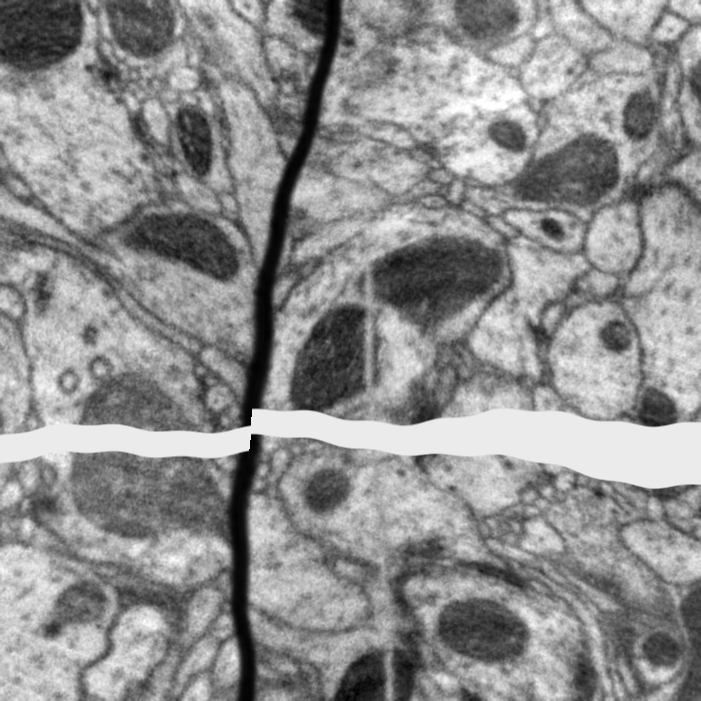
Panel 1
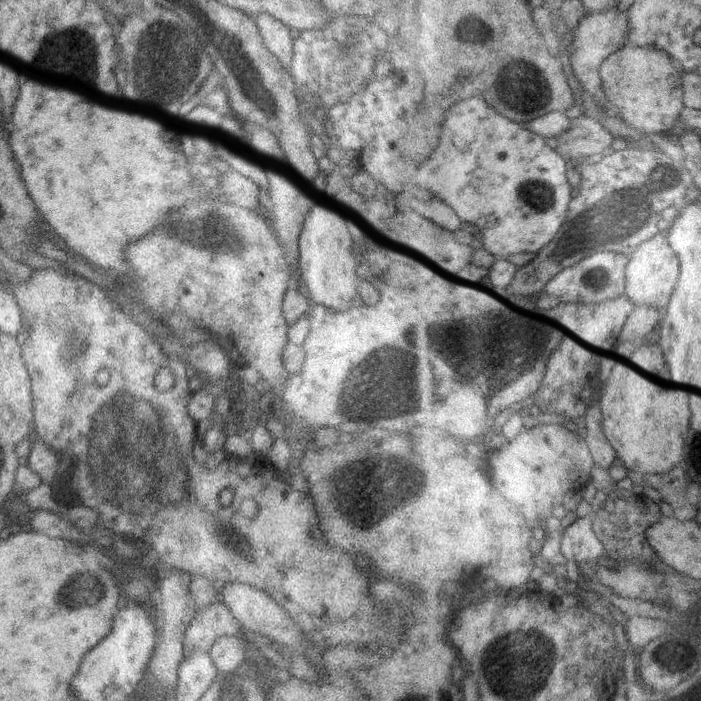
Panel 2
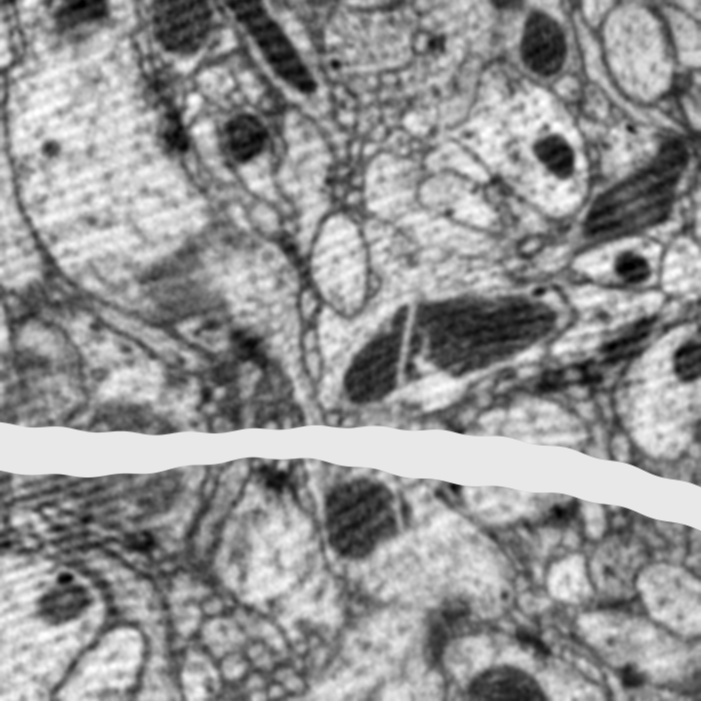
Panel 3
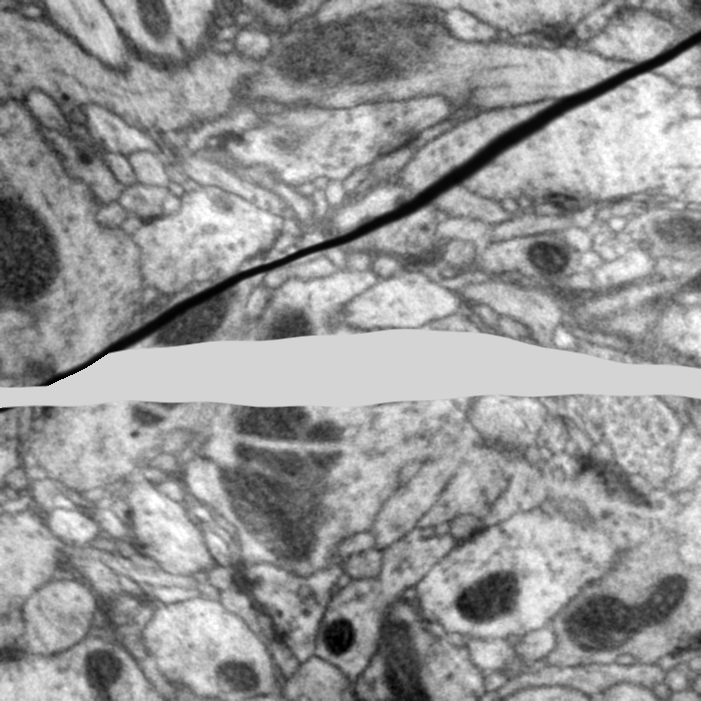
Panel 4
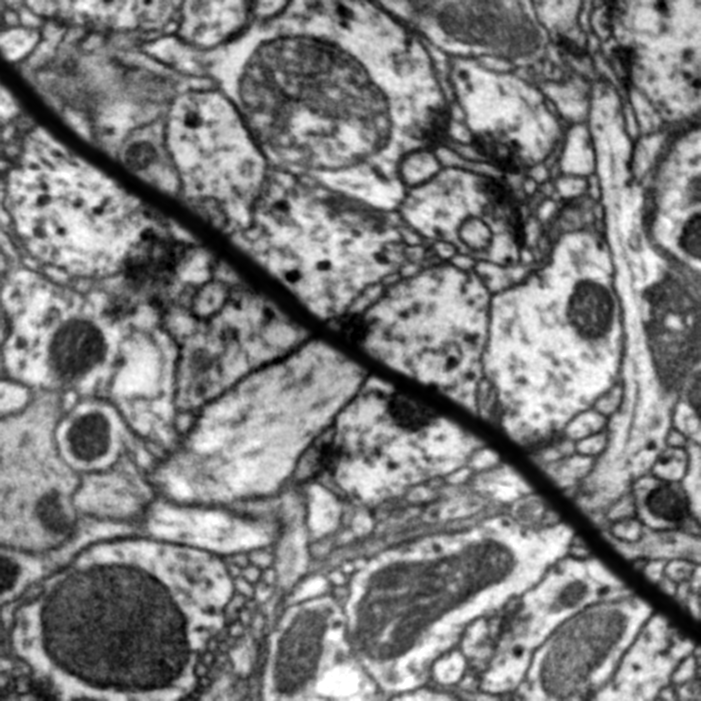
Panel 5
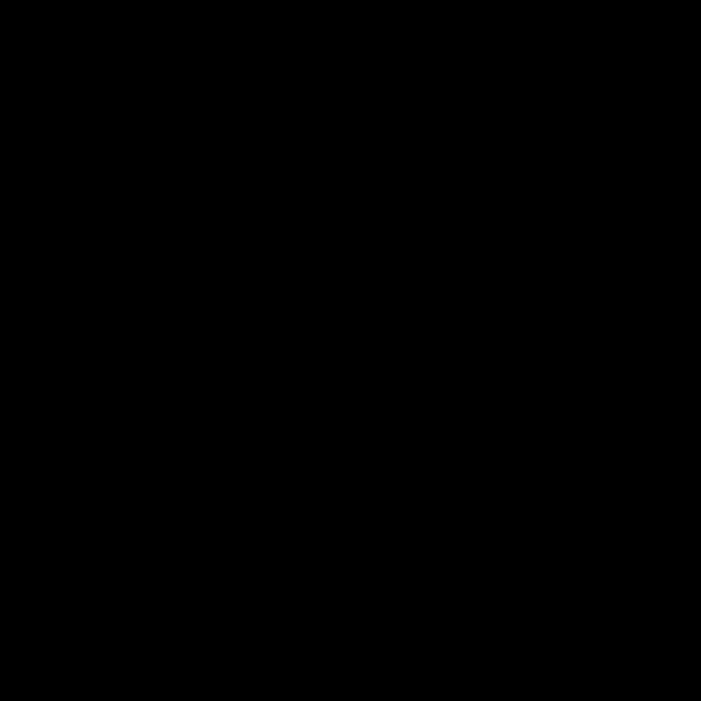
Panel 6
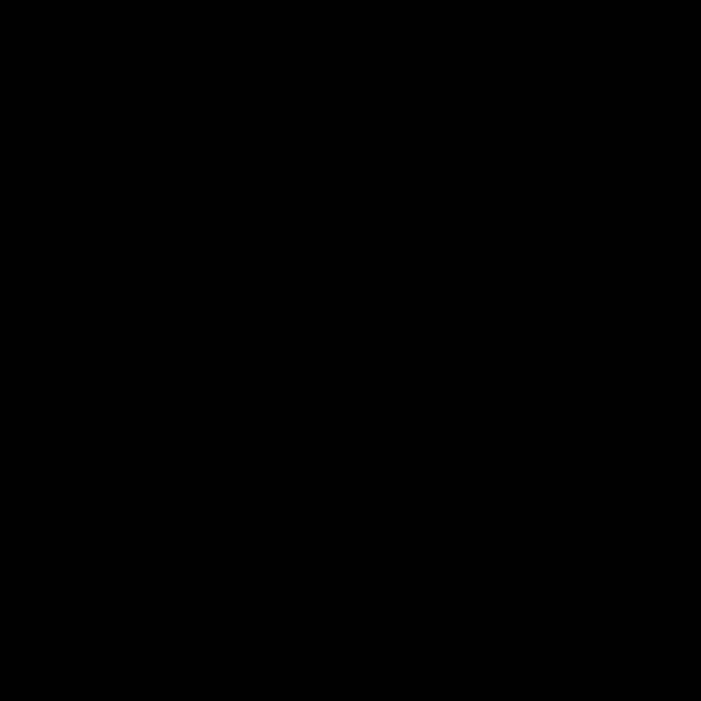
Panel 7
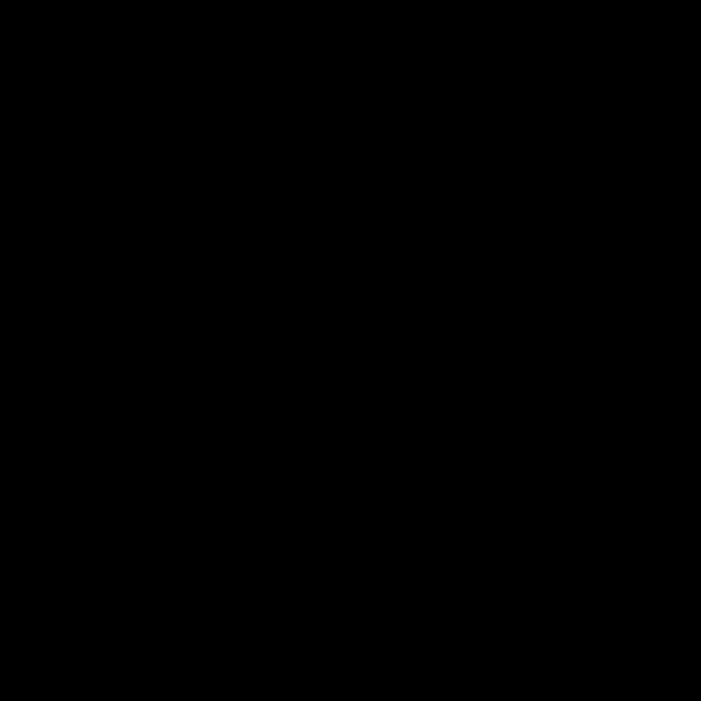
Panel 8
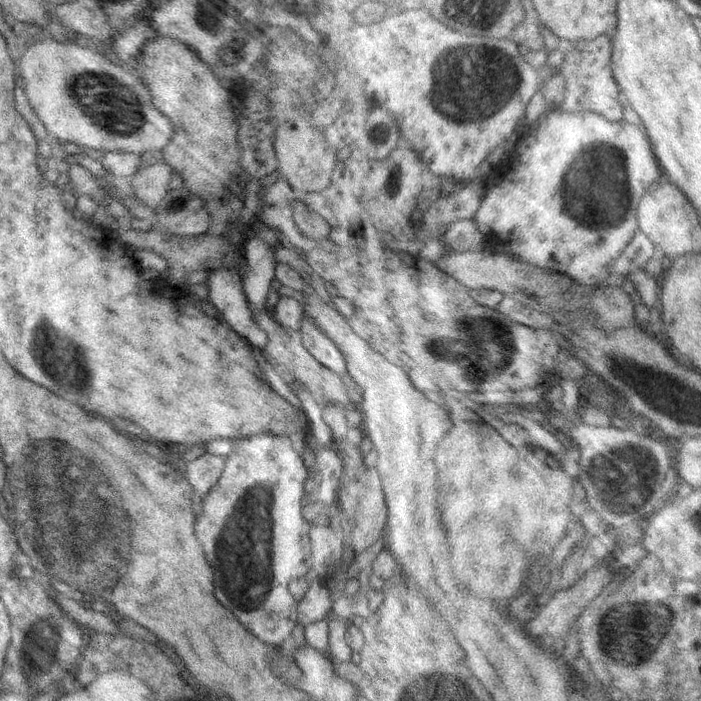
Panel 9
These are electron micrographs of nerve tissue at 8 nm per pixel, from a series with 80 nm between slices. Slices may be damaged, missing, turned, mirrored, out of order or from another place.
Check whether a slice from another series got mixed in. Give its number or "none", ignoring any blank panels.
5

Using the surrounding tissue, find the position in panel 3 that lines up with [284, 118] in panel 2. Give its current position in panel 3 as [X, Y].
[312, 85]

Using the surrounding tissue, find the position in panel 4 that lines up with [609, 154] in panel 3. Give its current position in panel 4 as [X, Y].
[455, 653]

